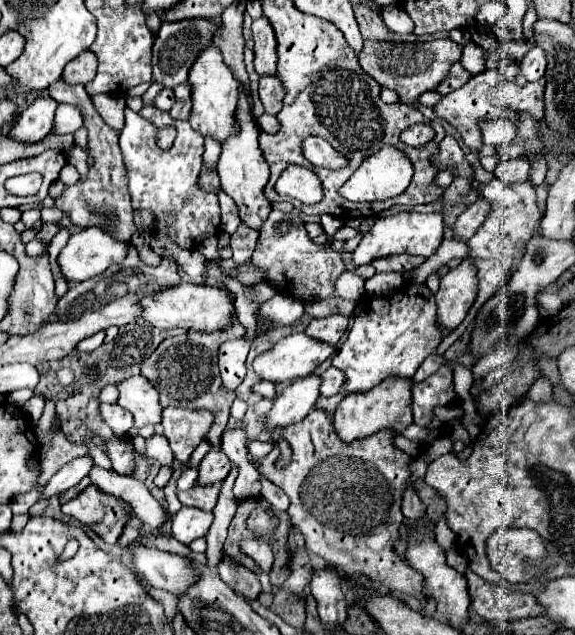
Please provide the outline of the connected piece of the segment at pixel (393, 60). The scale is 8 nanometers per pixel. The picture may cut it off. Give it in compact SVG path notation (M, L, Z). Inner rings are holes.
M449 38L403 44L403 42L379 42L379 40L363 40L363 48L357 54L361 68L375 78L383 88L391 88L399 94L401 102L413 104L415 98L427 90L433 90L437 82L445 80L451 66L459 62L463 46L455 44Z

